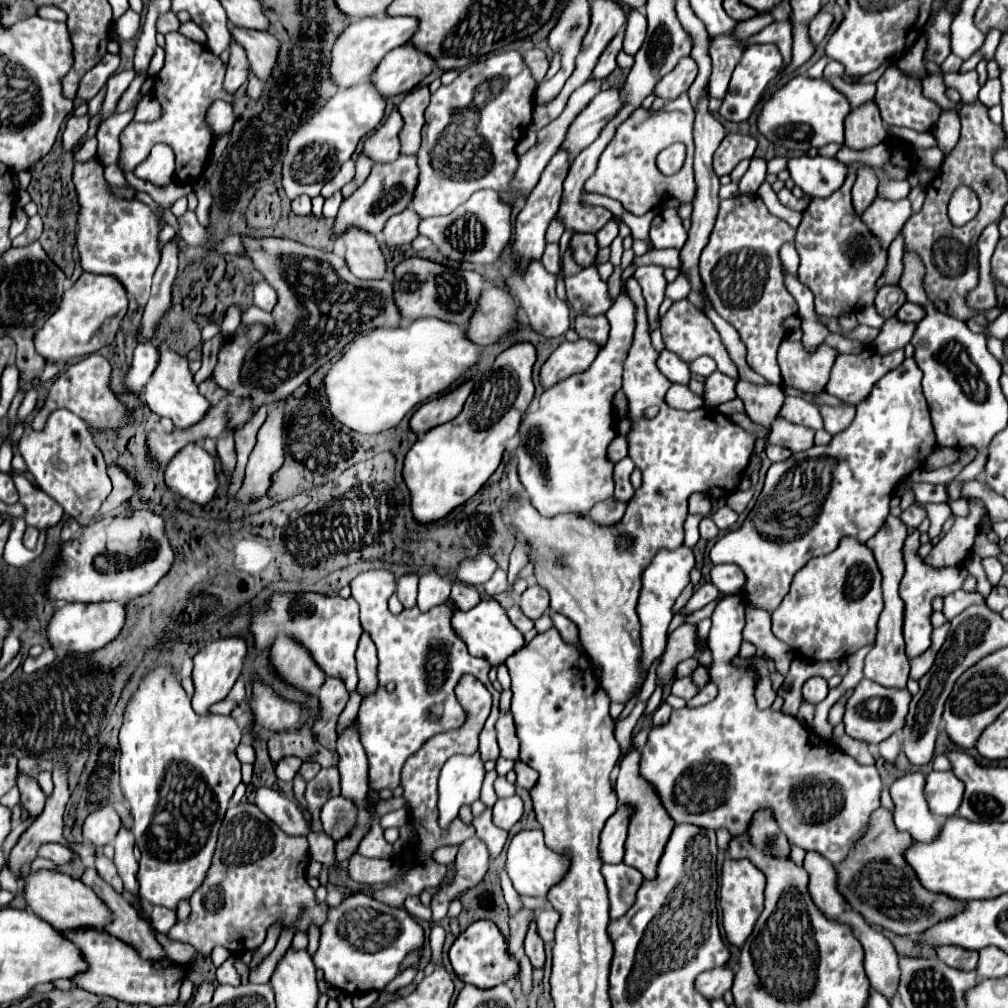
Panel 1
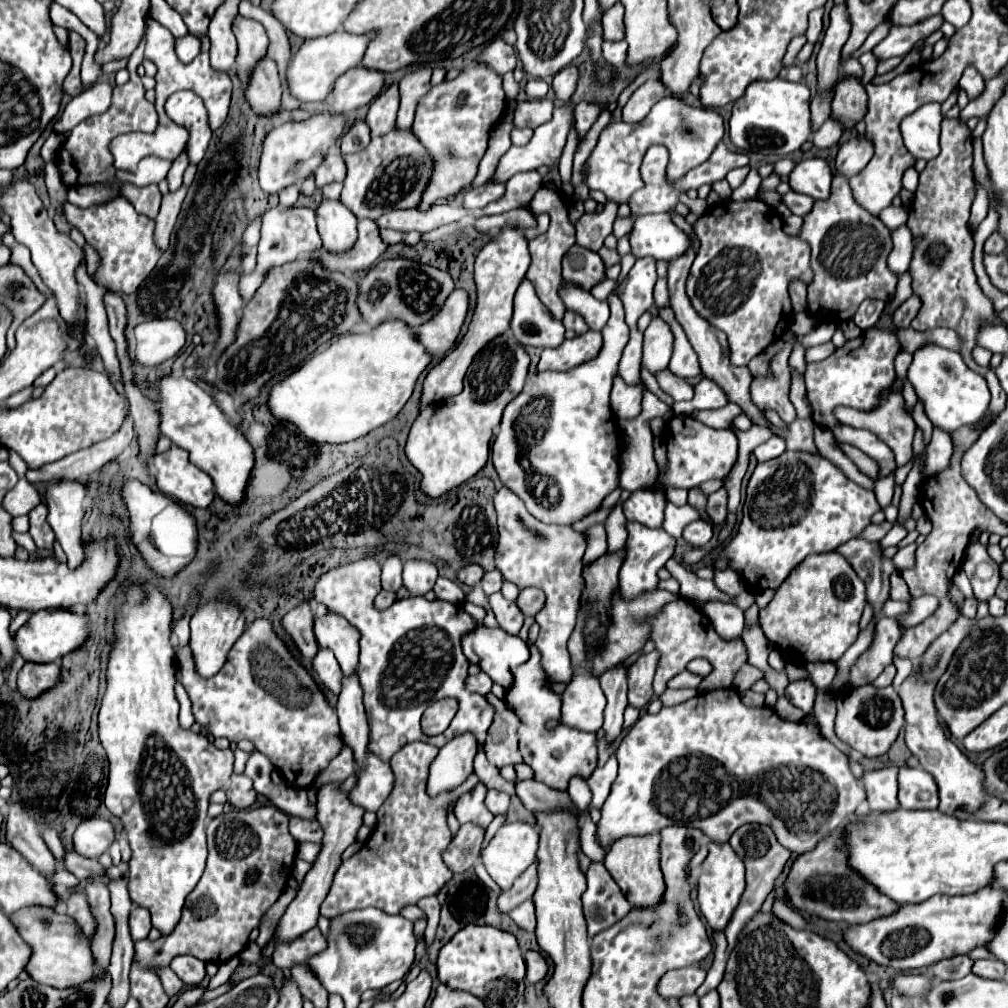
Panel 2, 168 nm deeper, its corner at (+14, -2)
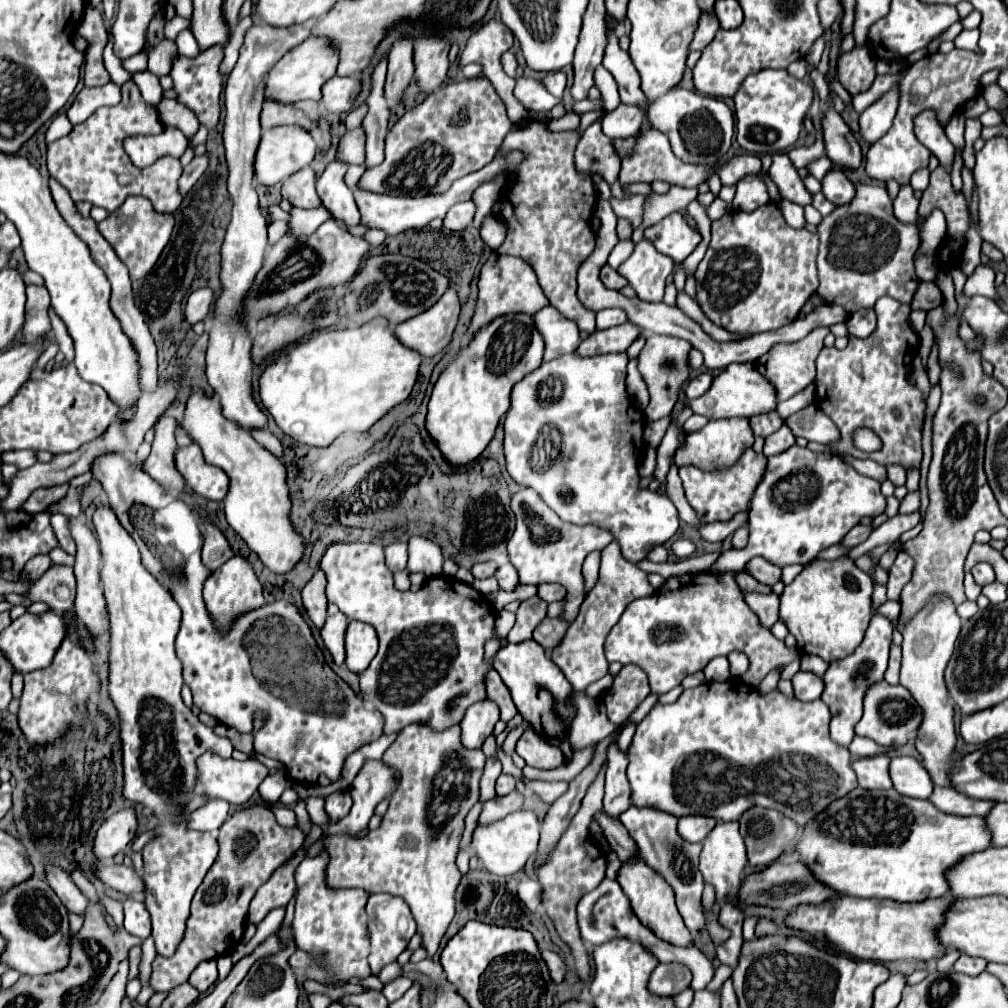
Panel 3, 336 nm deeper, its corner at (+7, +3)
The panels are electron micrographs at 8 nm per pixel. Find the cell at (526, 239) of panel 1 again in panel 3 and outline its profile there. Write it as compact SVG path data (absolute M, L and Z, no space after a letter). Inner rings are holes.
M492 253L490 259L484 263L480 271L480 281L478 281L478 307L472 319L472 329L468 333L468 339L484 325L488 325L492 319L504 315L504 313L528 313L534 315L542 307L548 305L548 297L542 295L542 289L536 281L536 273L532 267L522 261L520 257L508 257L508 255L496 255Z

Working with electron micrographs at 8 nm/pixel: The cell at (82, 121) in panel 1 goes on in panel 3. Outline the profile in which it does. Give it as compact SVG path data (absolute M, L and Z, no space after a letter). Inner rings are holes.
M106 83L104 87L84 87L70 109L66 111L68 119L72 125L86 121L98 107L104 105L118 105L120 103L120 85L116 83Z

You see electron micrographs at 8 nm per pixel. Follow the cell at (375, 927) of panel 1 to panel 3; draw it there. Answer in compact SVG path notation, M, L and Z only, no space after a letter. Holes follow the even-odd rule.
M378 893L378 895L372 895L368 899L368 929L370 929L370 969L372 969L372 975L376 975L386 963L392 963L396 961L396 957L406 949L408 941L412 939L412 935L416 933L416 923L414 923L414 917L406 905L404 899L396 897L396 895L388 895L388 893Z

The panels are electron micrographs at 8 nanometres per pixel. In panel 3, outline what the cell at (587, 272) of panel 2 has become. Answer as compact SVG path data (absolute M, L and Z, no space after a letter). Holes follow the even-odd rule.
M604 265L602 271L600 271L600 281L604 283L606 289L614 289L614 291L620 291L622 287L628 285L628 281L618 273L614 271L610 265Z

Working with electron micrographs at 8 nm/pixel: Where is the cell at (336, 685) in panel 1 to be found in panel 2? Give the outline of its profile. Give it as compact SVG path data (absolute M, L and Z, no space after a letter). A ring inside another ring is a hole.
M319 650L315 660L313 660L313 672L315 672L321 686L329 688L335 696L339 694L339 690L341 690L341 674L343 672L341 672L333 652Z

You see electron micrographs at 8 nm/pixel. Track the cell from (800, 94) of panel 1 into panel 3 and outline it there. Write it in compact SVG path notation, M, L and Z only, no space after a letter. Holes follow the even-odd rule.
M762 69L760 73L748 77L732 97L736 113L736 141L742 149L756 155L772 155L794 147L806 111L812 105L812 97L814 89L810 83L794 79L780 69Z

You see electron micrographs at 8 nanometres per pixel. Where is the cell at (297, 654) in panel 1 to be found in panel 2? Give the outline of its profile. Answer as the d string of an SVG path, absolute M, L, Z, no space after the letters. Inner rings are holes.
M309 602L299 604L297 608L293 608L291 612L287 612L281 620L283 630L289 634L289 638L293 640L295 648L301 652L303 658L307 658L309 662L313 662L315 654L317 654L317 640L313 634L313 612Z

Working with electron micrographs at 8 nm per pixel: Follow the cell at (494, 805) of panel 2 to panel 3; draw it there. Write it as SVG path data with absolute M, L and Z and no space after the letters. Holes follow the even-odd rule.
M500 775L496 781L496 795L506 795L516 787L516 779L512 775Z

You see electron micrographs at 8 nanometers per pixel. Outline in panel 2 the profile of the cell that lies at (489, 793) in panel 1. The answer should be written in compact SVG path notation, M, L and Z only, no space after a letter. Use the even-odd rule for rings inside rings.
M411 742L405 744L395 758L391 758L391 770L395 774L393 794L389 794L381 810L377 810L377 826L365 846L355 856L341 862L333 886L321 904L321 916L333 918L351 908L367 906L389 914L399 914L405 904L417 904L417 900L423 896L437 894L443 884L451 880L453 874L441 860L441 852L452 840L447 808L454 808L457 798L473 790L479 778L471 776L469 784L463 784L461 790L453 790L439 798L429 798L425 792L425 782L429 764L437 754L439 748L435 746Z

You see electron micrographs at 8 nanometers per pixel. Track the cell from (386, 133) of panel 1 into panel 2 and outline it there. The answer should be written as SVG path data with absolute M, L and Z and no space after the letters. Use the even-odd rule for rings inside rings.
M391 84L369 106L369 114L365 122L371 130L371 138L377 138L393 130L397 108L399 108L399 90L397 84Z

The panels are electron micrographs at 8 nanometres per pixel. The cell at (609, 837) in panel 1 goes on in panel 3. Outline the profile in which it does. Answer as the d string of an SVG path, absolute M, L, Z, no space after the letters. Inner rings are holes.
M740 679L702 683L694 689L686 689L676 703L658 703L636 727L628 749L632 805L658 807L674 817L708 815L716 821L738 821L746 809L762 805L778 809L802 827L832 801L858 787L850 765L850 751L830 739L828 723L830 711L824 701L802 703L794 697L786 697L778 689L760 693Z

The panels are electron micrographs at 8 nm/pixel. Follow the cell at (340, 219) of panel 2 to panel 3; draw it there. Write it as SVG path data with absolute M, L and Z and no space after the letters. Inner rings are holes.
M334 159L320 175L316 189L324 201L324 207L332 213L334 219L342 219L346 225L358 225L360 213L352 191L344 183L346 171L348 163Z

